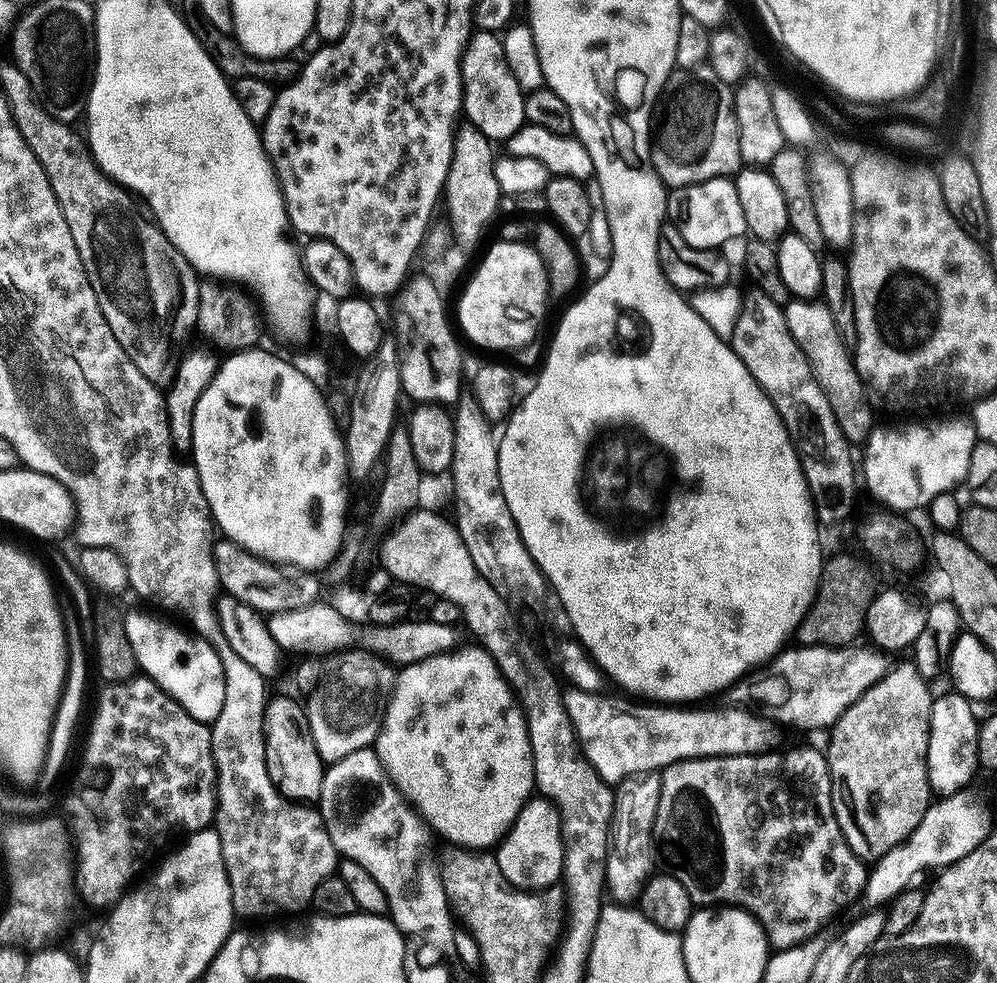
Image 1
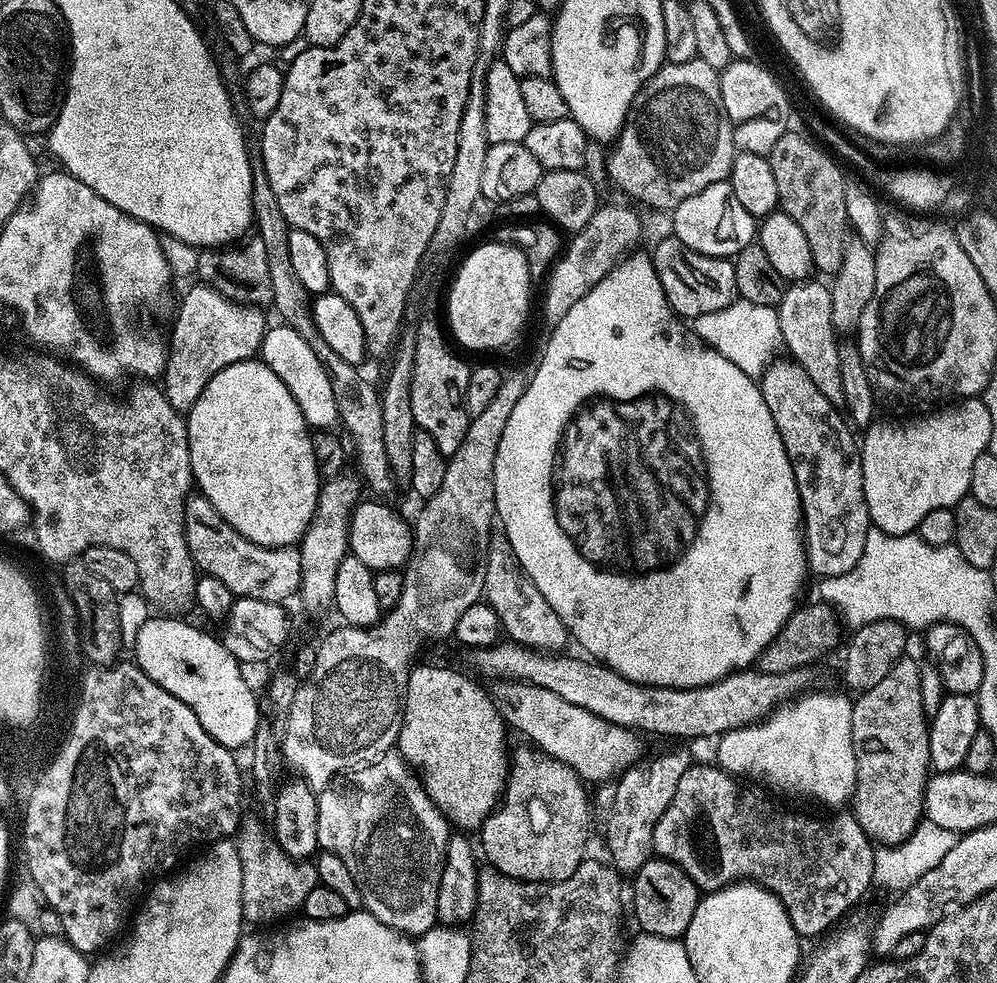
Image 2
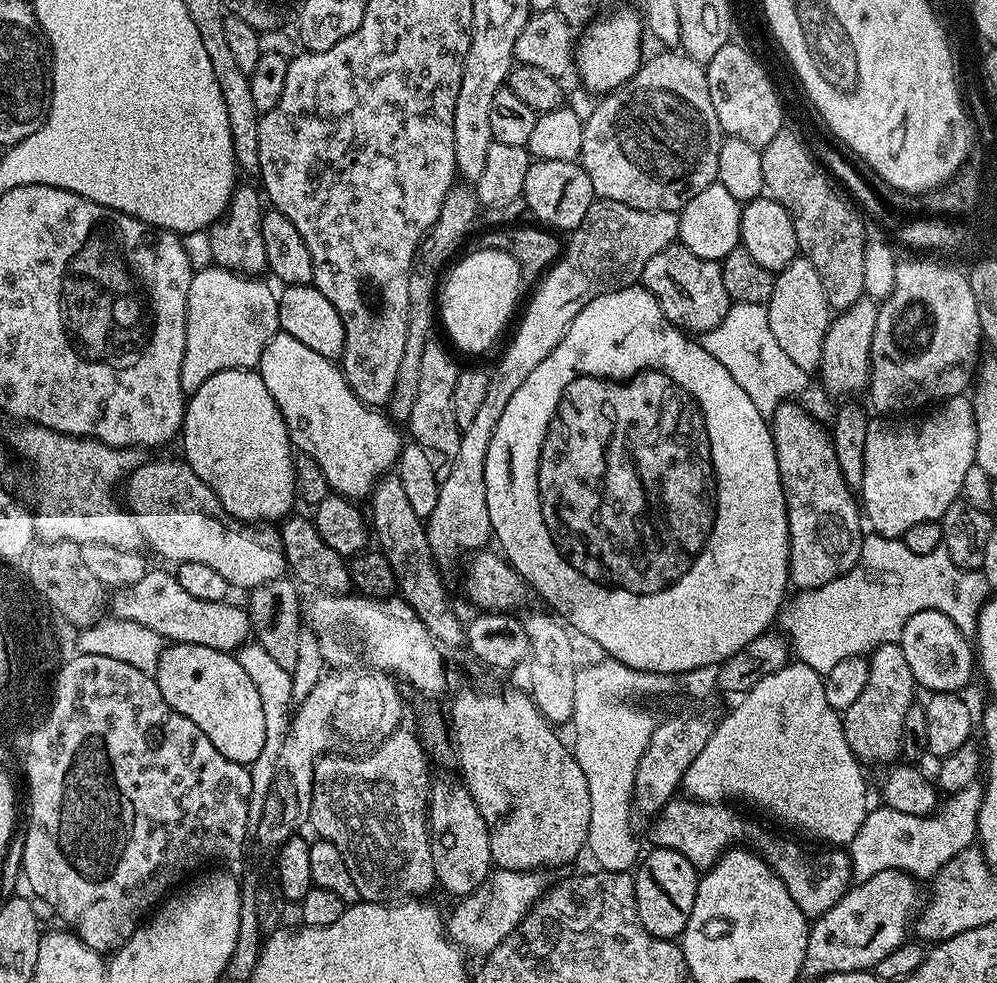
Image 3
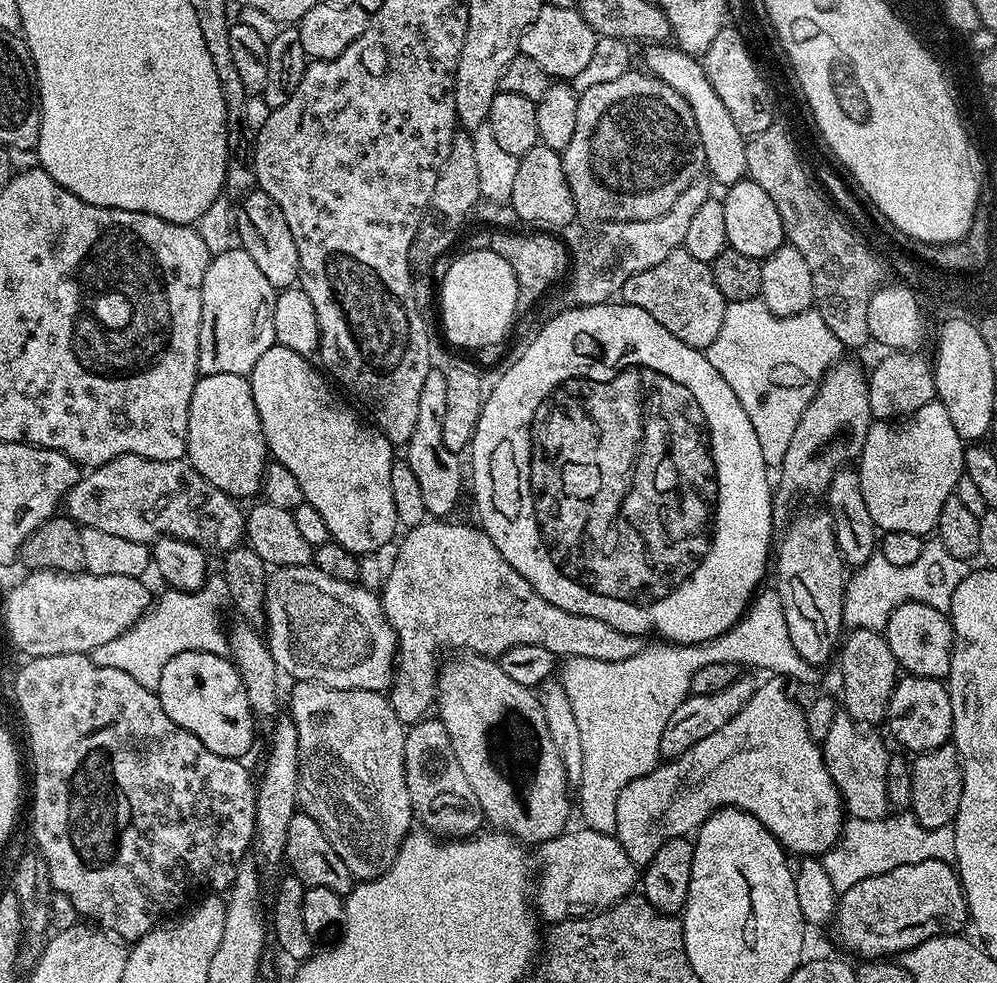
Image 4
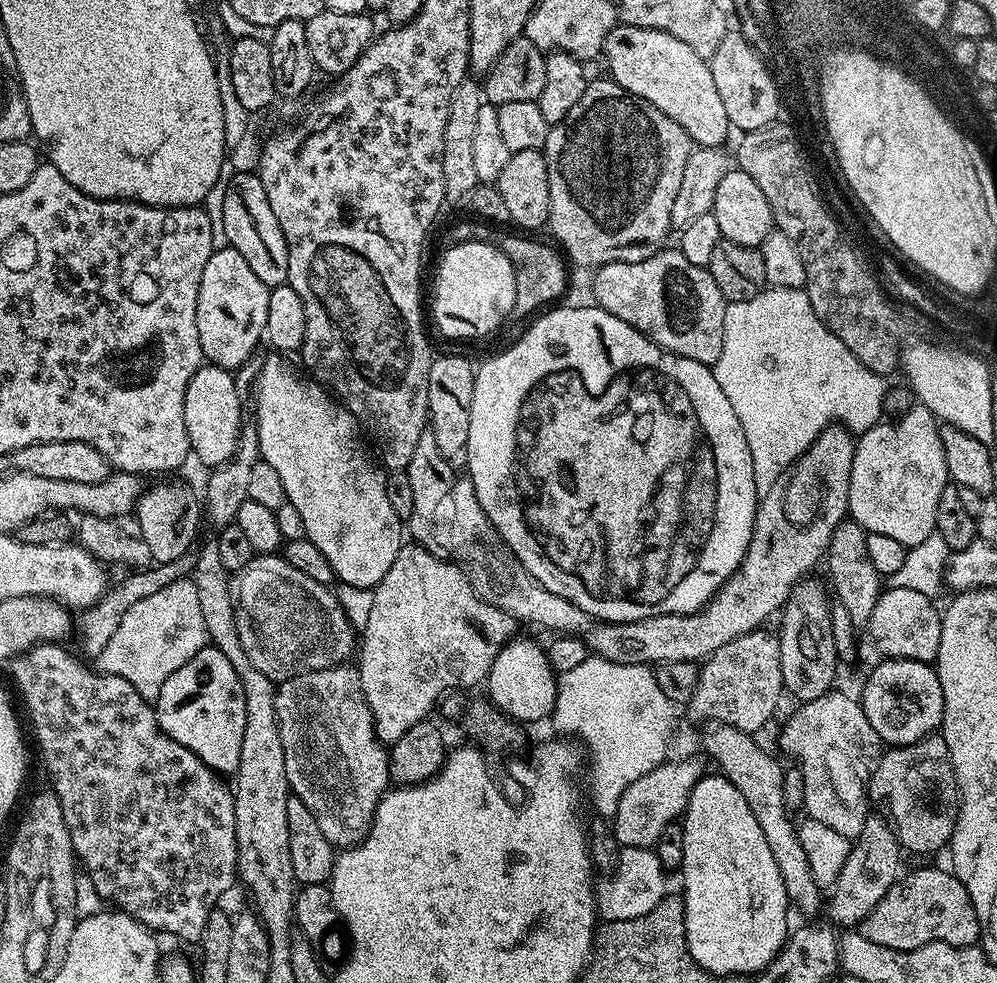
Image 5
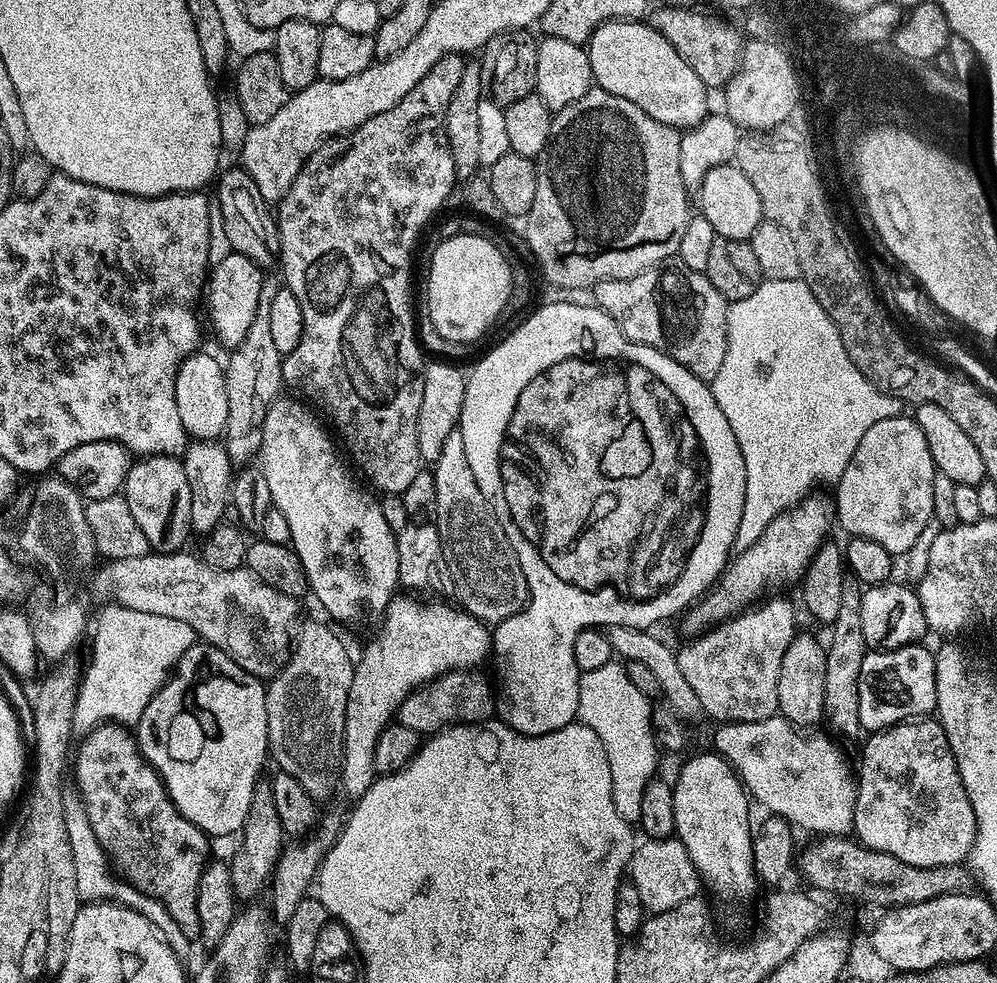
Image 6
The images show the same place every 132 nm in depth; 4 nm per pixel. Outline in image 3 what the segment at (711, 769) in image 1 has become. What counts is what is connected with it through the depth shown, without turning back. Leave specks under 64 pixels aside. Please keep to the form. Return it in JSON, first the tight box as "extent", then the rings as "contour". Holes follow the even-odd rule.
{"extent":[652,798,853,918],"contour":[[[673,798],[660,809],[652,824],[652,844],[657,848],[673,848],[678,854],[690,858],[698,870],[707,870],[733,846],[747,846],[762,857],[778,874],[778,878],[790,890],[794,906],[802,914],[815,918],[826,914],[848,891],[853,883],[852,860],[847,851],[836,846],[821,847],[821,852],[811,852],[784,836],[775,836],[747,820],[740,812],[727,808],[728,804],[691,798]]]}

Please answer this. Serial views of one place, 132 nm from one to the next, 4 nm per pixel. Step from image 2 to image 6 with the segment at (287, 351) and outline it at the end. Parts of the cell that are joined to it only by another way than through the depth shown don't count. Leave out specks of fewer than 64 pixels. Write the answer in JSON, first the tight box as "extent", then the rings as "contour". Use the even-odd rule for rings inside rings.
{"extent":[258,399,400,624],"contour":[[[273,399],[266,410],[266,422],[260,428],[262,442],[258,464],[266,478],[266,486],[270,486],[274,507],[282,510],[286,522],[290,522],[290,547],[306,562],[311,595],[316,595],[317,602],[324,604],[334,619],[344,624],[375,621],[383,617],[400,584],[396,533],[386,526],[379,499],[375,495],[372,497],[373,493],[359,479],[352,480],[351,474],[340,465],[340,456],[323,426],[316,421],[313,409],[303,408],[296,400],[284,399]]]}

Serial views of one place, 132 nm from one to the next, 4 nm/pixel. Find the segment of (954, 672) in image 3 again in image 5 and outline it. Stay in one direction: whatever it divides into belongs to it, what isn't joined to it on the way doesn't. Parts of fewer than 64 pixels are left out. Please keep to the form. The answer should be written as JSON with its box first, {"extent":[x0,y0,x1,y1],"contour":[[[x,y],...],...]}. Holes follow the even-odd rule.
{"extent":[866,587,942,664],"contour":[[[885,587],[874,606],[874,614],[870,614],[866,629],[867,635],[872,635],[877,650],[881,652],[879,655],[932,664],[938,654],[938,642],[942,642],[942,612],[932,604],[935,604],[933,597],[918,594],[918,590]]]}

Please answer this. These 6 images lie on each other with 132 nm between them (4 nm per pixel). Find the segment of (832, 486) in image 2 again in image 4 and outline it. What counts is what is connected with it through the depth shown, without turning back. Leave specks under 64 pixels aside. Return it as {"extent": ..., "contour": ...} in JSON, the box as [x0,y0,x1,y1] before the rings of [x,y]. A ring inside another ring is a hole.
{"extent":[774,510,846,666],"contour":[[[820,510],[820,512],[804,512],[801,516],[793,515],[791,519],[787,521],[786,527],[788,529],[784,532],[784,541],[779,544],[774,552],[774,568],[776,564],[776,584],[774,584],[774,591],[782,598],[782,606],[784,607],[784,621],[786,622],[786,630],[790,630],[790,642],[794,642],[794,650],[800,655],[801,661],[808,666],[821,666],[828,659],[833,659],[834,653],[837,651],[838,643],[842,638],[842,631],[845,627],[844,622],[844,585],[846,583],[846,565],[844,559],[840,556],[838,550],[838,542],[836,541],[836,535],[834,534],[834,526],[832,525],[832,515],[826,510]]]}

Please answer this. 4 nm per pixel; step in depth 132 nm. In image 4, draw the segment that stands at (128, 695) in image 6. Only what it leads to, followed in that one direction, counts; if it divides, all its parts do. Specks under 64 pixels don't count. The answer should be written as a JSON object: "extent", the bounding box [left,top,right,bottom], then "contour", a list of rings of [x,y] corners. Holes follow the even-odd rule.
{"extent":[96,575,229,690],"contour":[[[209,575],[204,587],[196,592],[168,590],[165,593],[161,600],[159,597],[153,603],[133,628],[118,634],[118,638],[110,638],[110,642],[96,648],[96,663],[110,666],[114,670],[122,670],[130,674],[134,682],[142,682],[142,686],[154,690],[162,678],[166,662],[170,662],[174,654],[209,652],[219,656],[229,655],[228,633],[223,627],[220,629],[219,616],[220,607],[229,599],[223,575]]]}

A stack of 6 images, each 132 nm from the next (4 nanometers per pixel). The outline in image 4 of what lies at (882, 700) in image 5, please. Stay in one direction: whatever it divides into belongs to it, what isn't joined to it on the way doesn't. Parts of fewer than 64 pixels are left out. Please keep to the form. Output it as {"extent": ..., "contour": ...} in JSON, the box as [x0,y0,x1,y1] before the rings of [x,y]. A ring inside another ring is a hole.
{"extent":[886,675,952,754],"contour":[[[901,675],[888,699],[886,725],[892,736],[912,754],[929,752],[952,739],[952,711],[950,694],[944,680],[931,680],[925,676]]]}

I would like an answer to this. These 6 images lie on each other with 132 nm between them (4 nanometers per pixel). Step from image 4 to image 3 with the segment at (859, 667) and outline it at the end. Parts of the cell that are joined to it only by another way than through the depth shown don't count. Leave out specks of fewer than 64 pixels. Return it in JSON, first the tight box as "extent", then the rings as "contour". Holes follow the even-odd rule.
{"extent":[842,643,918,766],"contour":[[[899,643],[878,645],[872,649],[867,661],[866,686],[842,714],[846,742],[859,761],[877,760],[888,766],[901,759],[902,722],[906,710],[910,710],[914,702],[912,695],[918,692],[918,685]]]}

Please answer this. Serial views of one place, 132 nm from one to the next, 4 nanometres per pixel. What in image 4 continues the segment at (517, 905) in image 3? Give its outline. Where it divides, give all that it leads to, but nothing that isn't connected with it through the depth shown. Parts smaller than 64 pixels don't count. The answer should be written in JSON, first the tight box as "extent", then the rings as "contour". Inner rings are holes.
{"extent":[534,826,638,925],"contour":[[[580,826],[577,832],[565,830],[553,840],[546,840],[535,849],[540,859],[540,889],[535,889],[534,904],[539,915],[548,919],[549,925],[559,924],[562,920],[571,920],[578,916],[591,916],[618,903],[626,896],[633,895],[638,884],[638,868],[627,857],[626,851],[616,840],[615,835],[599,832],[587,826]]]}

